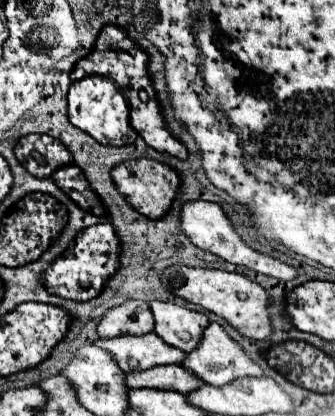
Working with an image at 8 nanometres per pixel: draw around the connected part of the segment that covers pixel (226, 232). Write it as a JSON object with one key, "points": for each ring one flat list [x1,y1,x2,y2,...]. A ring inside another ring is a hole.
{"points":[[212,201,184,203,180,219,182,219,182,231,188,235,188,239,196,247,200,247,204,251,210,251,210,253,222,257,224,261,230,261,230,263,236,263,236,265,244,265,244,267,248,267,248,269,252,269,256,273,264,273,264,275,276,277,280,281,292,281,298,275,298,271,292,265,282,263,278,259,274,259,274,257,270,257,266,253,260,253,260,251,252,249,250,245,246,245,242,241,242,237,236,233,232,221,228,219,228,215,224,213,224,209,222,209,220,203,212,203]]}

